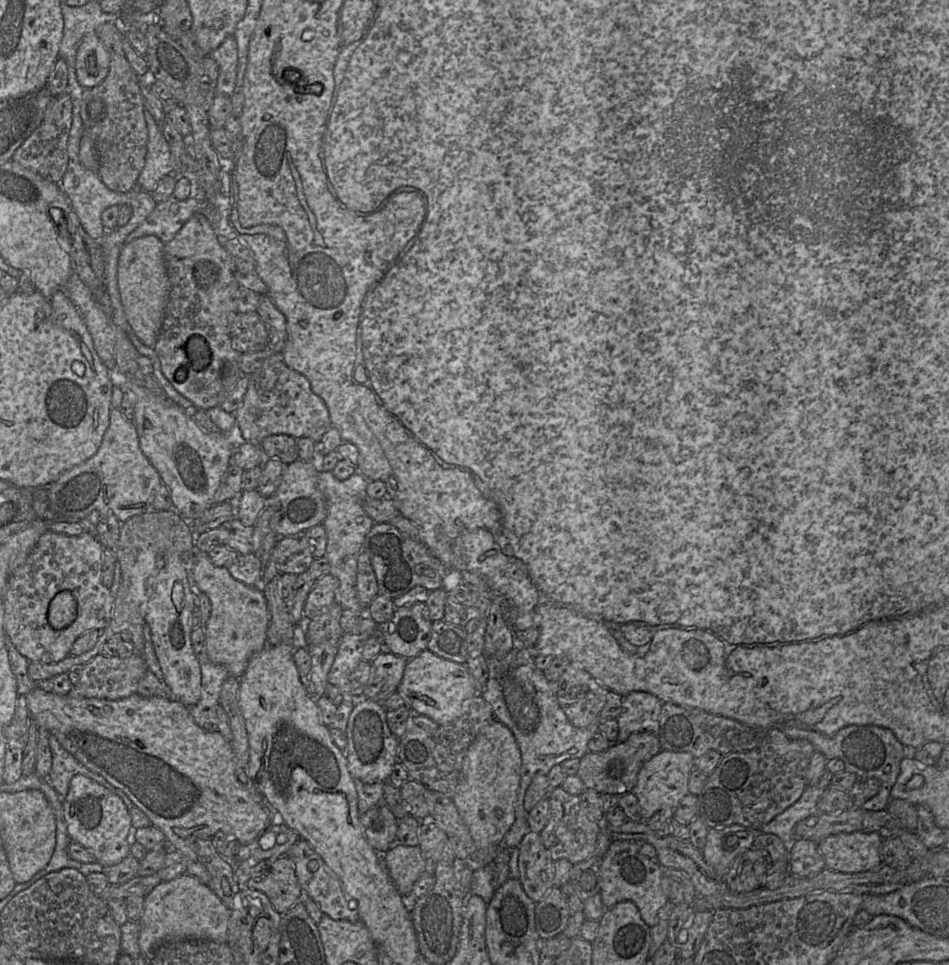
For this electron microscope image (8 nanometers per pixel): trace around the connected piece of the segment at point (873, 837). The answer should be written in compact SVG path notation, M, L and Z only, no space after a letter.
M876 832L838 833L818 845L826 869L842 873L870 871L882 865L883 838Z

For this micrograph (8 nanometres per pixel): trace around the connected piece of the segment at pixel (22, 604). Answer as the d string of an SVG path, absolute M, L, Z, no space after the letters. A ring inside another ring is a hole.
M49 529L40 537L25 562L13 571L3 598L4 630L19 653L29 661L57 663L70 655L73 643L83 633L90 630L103 630L109 625L115 597L111 594L110 588L102 583L103 553L104 547L92 533L83 532L80 535L69 536ZM64 590L71 591L77 601L77 617L66 628L54 630L48 622L48 609L55 595Z

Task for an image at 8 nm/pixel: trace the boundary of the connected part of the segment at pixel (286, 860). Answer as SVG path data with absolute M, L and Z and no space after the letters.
M288 856L258 862L253 867L247 888L263 892L281 915L303 898L294 863Z

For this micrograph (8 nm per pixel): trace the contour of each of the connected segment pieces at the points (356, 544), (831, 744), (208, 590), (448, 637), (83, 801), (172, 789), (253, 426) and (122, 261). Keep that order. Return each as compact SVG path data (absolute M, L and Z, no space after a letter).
M331 471L319 472L319 488L327 502L327 516L322 525L327 535L325 557L330 564L330 574L339 580L335 602L343 609L349 609L360 616L369 618L369 607L360 604L357 598L358 558L363 550L366 535L375 522L363 509L363 501L367 498L366 489L369 480L359 471L346 480L337 479Z
M783 724L782 731L791 739L805 739L811 742L816 751L821 752L827 760L841 759L846 770L855 773L859 780L877 778L881 782L880 791L864 802L865 811L885 810L891 799L891 790L900 773L902 759L909 753L895 736L895 734L880 726L874 725L848 725L834 735L828 736L807 728L799 728L795 724Z
M196 549L189 574L190 585L206 594L211 602L210 617L204 627L205 650L211 662L224 666L231 676L240 678L251 657L267 646L269 610L263 591L232 577L228 568L214 565L205 552Z
M444 620L432 621L432 634L427 649L458 664L465 665L468 660L465 631L461 626Z
M75 775L63 800L63 815L71 840L88 848L103 867L109 868L129 856L135 842L130 811L124 801L106 787L84 775Z
M36 687L25 695L27 707L32 720L38 728L46 729L54 735L64 749L71 753L78 761L89 770L104 777L111 785L122 790L129 799L143 811L151 821L151 824L160 829L172 847L172 850L181 852L187 860L188 874L197 877L203 884L208 885L210 874L204 864L199 860L195 851L197 839L211 839L217 832L224 832L231 838L236 839L241 845L252 842L262 831L266 830L272 823L272 810L266 802L259 803L254 800L250 792L238 780L235 767L235 754L232 743L227 741L219 731L208 732L196 724L189 709L178 701L170 701L160 696L144 697L139 693L132 694L120 700L106 700L99 698L74 698L69 695L58 695Z
M282 359L268 367L262 367L249 379L242 404L233 414L242 441L260 445L268 436L288 435L310 438L315 443L321 443L323 435L332 425L331 417L325 402L314 392L304 375L288 367Z
M146 235L125 244L118 260L117 282L125 316L132 332L143 344L154 347L160 334L170 291L165 244L155 235Z

